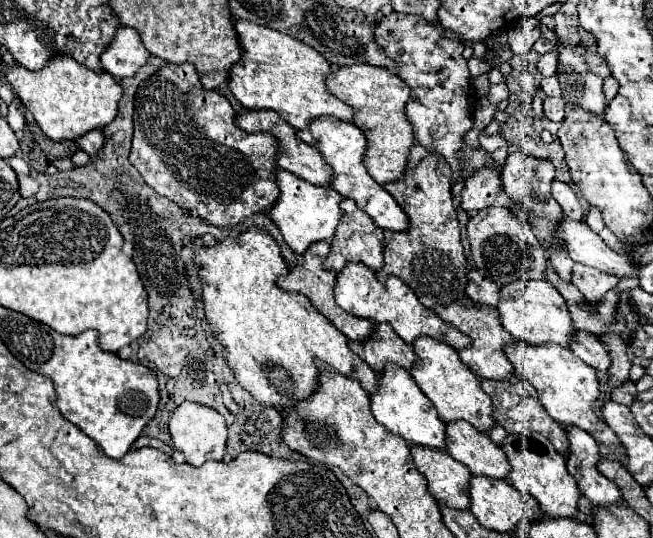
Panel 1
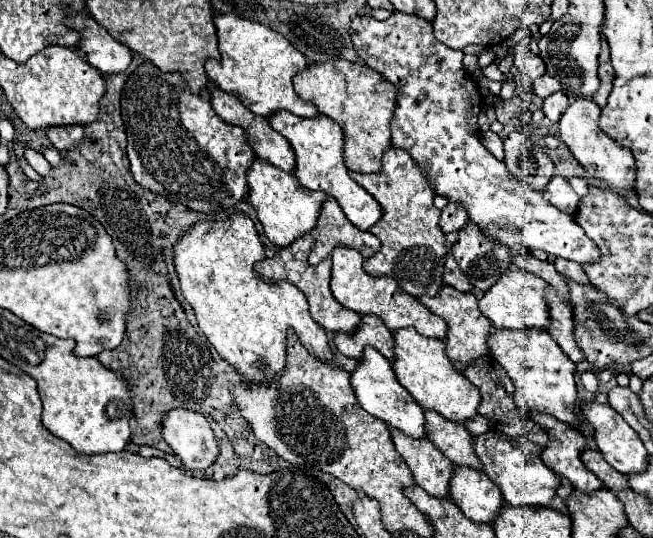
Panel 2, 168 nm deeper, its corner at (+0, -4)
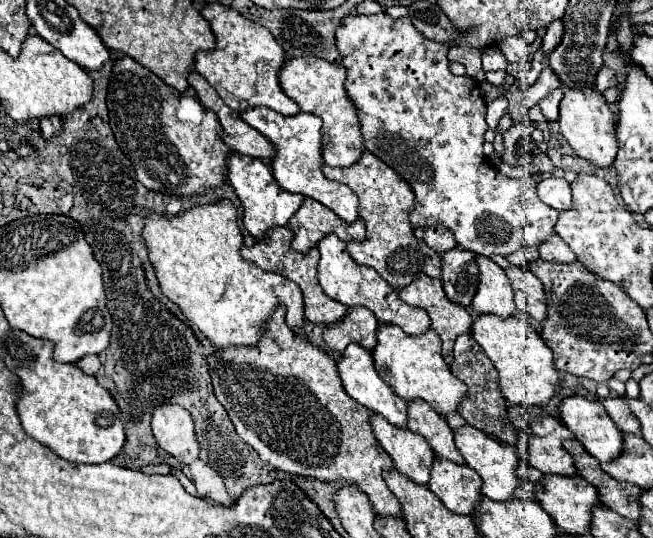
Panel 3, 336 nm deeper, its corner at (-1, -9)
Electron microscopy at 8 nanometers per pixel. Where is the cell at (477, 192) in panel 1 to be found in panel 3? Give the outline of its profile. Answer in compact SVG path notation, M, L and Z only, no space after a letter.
M440 224L434 226L434 228L428 228L424 232L424 242L436 250L436 252L446 252L450 248L456 246L456 240L454 240L454 234L448 230L448 228L442 228Z

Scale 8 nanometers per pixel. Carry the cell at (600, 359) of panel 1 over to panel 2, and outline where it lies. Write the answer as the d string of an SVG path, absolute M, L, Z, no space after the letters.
M547 287L545 291L545 301L549 305L549 317L551 317L551 325L549 325L549 335L557 341L557 345L565 351L565 355L571 361L583 361L583 355L577 347L577 343L573 343L573 313L571 307L557 297L553 287Z

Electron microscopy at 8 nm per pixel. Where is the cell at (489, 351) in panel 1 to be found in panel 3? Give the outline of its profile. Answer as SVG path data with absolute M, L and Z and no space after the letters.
M420 274L418 280L414 280L410 286L406 286L404 290L400 290L398 296L406 304L424 308L428 312L428 316L432 318L432 330L436 330L440 334L440 338L442 338L442 356L444 356L446 364L452 364L454 362L454 356L452 356L454 340L460 334L470 334L470 328L472 328L472 322L474 322L474 316L468 312L468 308L462 308L460 304L454 304L452 300L448 300L446 298L446 292L442 288L442 282L440 280L434 280L434 278L426 276L426 274Z

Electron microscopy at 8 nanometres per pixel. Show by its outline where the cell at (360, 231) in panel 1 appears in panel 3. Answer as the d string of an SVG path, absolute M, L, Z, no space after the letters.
M306 198L304 204L300 206L298 214L292 216L290 220L290 230L294 232L292 248L298 252L310 252L310 248L316 248L322 238L328 234L336 234L344 242L362 242L366 240L366 230L362 220L356 220L352 224L346 224L344 220L338 220L330 208L324 204L318 204L316 200Z

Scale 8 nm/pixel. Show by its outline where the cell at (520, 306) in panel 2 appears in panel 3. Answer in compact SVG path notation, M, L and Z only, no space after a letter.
M478 256L480 284L472 300L472 310L476 316L494 314L500 318L510 318L518 312L514 302L514 288L506 272L494 264L490 258Z

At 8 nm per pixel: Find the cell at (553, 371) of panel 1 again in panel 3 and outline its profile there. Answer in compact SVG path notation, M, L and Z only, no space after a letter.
M492 314L490 316L478 316L474 320L474 326L472 326L472 338L482 346L486 356L498 368L500 388L502 388L502 394L508 400L508 404L512 404L512 406L542 406L542 404L548 404L560 392L562 376L554 368L554 356L552 356L548 344L542 342L542 334L536 332L528 322L524 322L516 316L512 316L508 320L502 320L502 318L492 316Z

